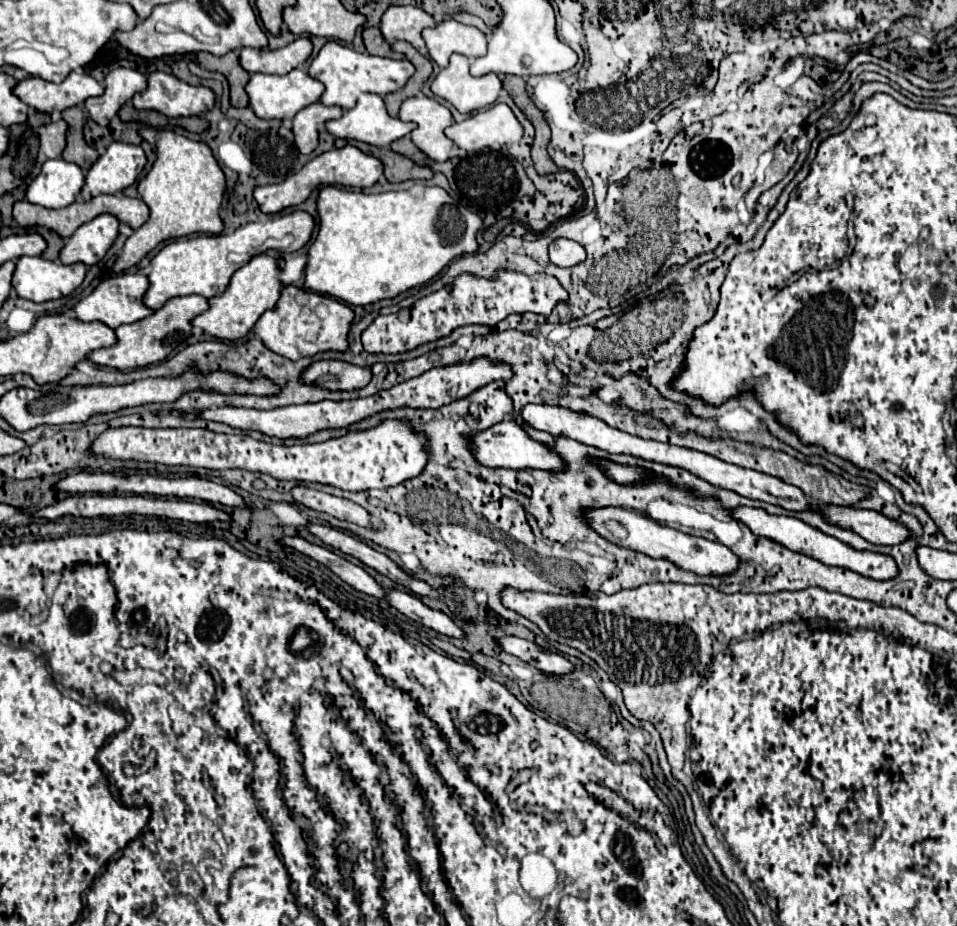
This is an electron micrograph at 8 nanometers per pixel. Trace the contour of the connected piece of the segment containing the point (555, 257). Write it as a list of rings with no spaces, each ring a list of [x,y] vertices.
[[[556,239],[550,245],[550,263],[558,267],[572,267],[586,259],[586,251],[582,245],[570,239]]]

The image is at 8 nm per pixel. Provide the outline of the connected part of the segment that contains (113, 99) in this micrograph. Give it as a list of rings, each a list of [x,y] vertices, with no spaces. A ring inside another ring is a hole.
[[[118,67],[106,75],[106,91],[100,97],[86,99],[86,109],[98,125],[108,125],[120,107],[132,99],[132,95],[144,91],[146,77],[134,69]]]

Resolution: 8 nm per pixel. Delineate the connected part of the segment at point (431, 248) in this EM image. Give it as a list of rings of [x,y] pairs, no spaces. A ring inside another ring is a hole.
[[[324,187],[318,195],[320,233],[308,251],[306,289],[326,293],[348,305],[370,305],[380,299],[392,299],[412,287],[426,285],[450,261],[464,253],[476,253],[476,233],[482,219],[468,209],[454,205],[442,187],[424,187],[420,193],[388,191],[388,193],[354,193],[338,187]]]

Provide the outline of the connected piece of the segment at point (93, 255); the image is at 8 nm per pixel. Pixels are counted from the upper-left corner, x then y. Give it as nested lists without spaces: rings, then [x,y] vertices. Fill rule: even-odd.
[[[98,215],[90,223],[84,223],[76,229],[70,241],[60,253],[64,265],[84,263],[88,267],[96,265],[118,237],[118,219],[114,215]]]

